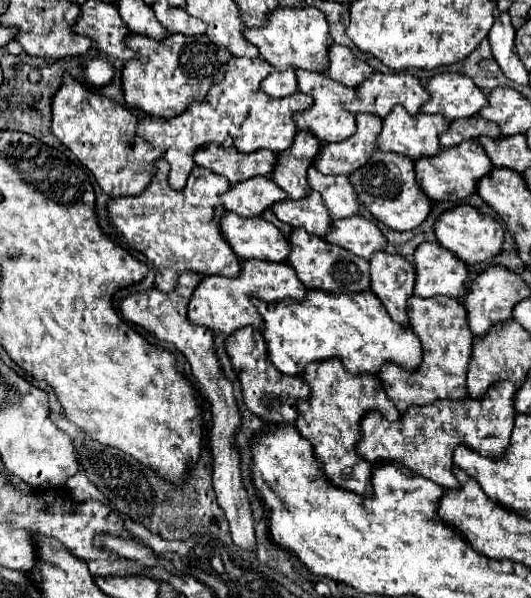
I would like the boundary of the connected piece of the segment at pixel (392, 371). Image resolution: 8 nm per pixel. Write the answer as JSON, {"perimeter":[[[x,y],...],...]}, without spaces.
{"perimeter":[[[414,295],[408,303],[408,319],[414,333],[422,341],[424,359],[420,369],[416,369],[414,373],[406,373],[396,365],[384,365],[380,369],[378,377],[388,399],[394,401],[400,413],[406,413],[410,405],[428,405],[436,399],[466,399],[466,373],[472,357],[474,335],[468,329],[468,315],[464,305],[446,297],[422,299]]]}

